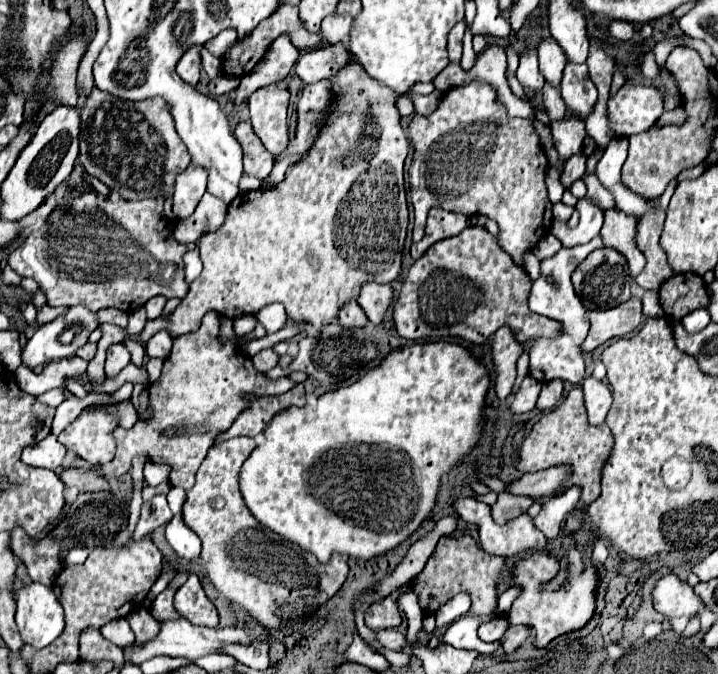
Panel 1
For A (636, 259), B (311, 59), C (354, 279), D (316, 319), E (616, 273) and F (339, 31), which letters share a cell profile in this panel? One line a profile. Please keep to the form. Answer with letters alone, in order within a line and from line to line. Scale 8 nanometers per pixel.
A
B
C D
E
F

